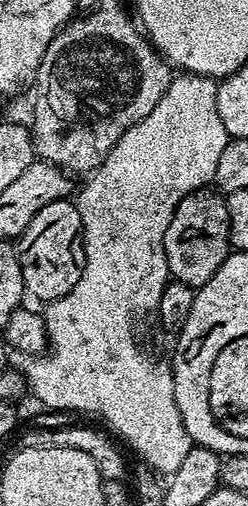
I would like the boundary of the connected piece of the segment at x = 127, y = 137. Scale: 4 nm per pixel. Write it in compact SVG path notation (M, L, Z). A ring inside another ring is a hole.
M178 74L171 79L168 90L160 102L156 102L156 107L152 109L152 114L136 126L132 126L112 146L110 153L104 158L104 162L93 172L89 173L86 185L82 188L82 193L76 197L78 213L82 219L82 245L84 246L84 266L82 267L82 277L68 294L64 294L59 300L51 300L45 305L44 317L46 321L46 338L48 341L48 354L39 355L19 355L17 358L17 371L24 377L24 384L27 389L34 391L34 396L46 408L55 408L58 412L95 412L98 416L103 416L124 439L130 443L130 448L135 452L137 459L158 474L169 474L175 472L184 462L188 450L192 446L192 441L188 430L184 430L184 422L180 418L180 410L176 406L174 397L174 374L169 367L158 368L158 364L138 345L138 336L134 333L134 323L138 316L146 316L157 309L160 302L160 294L164 294L164 286L170 283L172 277L168 270L166 255L162 249L164 234L168 230L168 222L172 222L172 214L176 206L188 194L197 192L199 188L205 188L213 181L216 174L216 165L220 162L220 154L224 154L224 146L229 144L232 137L224 130L224 122L220 122L220 110L216 110L216 94L218 84L209 76L196 76L193 74Z

